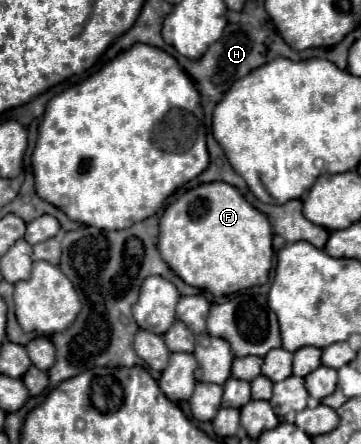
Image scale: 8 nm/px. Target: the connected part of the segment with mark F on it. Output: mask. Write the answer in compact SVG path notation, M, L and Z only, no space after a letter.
M214 181L186 191L166 207L160 217L158 251L184 283L224 297L268 281L272 240L268 217L256 211L234 185Z

